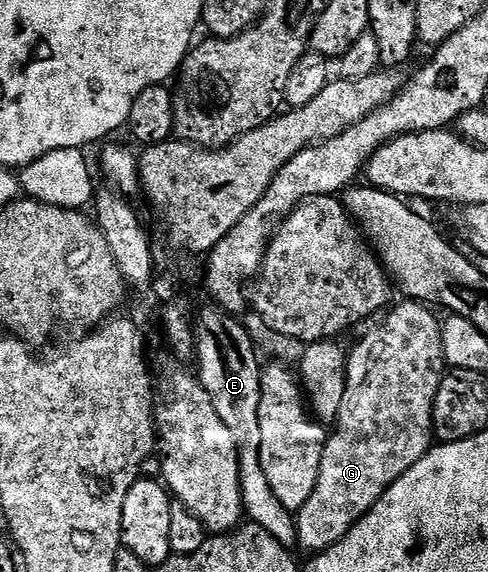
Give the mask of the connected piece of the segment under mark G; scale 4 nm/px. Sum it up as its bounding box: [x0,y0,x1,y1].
[295,299,447,551]

